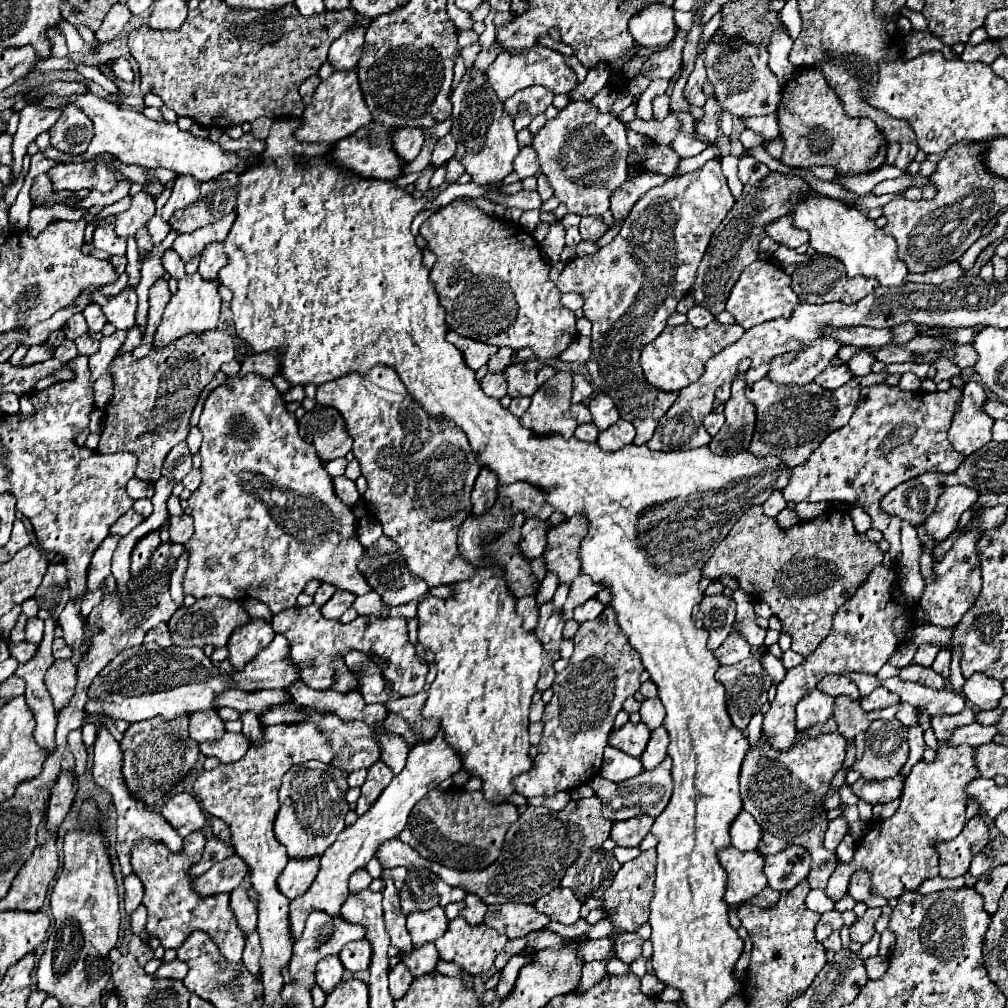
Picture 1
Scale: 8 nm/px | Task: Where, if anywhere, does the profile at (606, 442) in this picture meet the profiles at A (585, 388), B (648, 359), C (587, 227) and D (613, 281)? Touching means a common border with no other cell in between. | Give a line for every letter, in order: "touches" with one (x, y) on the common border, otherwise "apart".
A: apart
B: apart
C: apart
D: touches (632, 424)

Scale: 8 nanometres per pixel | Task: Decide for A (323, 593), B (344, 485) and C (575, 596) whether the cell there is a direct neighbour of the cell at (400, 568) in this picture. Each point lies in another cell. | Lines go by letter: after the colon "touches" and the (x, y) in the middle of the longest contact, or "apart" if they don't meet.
A: apart
B: apart
C: apart

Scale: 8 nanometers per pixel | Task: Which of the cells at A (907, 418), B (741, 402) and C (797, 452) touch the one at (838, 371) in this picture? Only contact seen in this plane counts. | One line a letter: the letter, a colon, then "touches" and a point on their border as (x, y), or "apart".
A: apart
B: apart
C: touches (829, 388)

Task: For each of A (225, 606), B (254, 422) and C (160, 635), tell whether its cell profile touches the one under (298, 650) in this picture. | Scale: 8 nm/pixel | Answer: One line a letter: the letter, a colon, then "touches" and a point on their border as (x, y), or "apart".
A: apart
B: touches (283, 610)
C: apart

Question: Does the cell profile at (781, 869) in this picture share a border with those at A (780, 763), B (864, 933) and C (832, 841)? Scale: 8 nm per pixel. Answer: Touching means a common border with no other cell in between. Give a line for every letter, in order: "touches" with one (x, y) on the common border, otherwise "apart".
A: touches (791, 846)
B: apart
C: apart

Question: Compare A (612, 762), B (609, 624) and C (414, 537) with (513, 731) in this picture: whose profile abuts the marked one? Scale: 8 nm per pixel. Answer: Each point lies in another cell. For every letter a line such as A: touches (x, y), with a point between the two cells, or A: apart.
A: apart
B: touches (520, 774)
C: touches (468, 579)

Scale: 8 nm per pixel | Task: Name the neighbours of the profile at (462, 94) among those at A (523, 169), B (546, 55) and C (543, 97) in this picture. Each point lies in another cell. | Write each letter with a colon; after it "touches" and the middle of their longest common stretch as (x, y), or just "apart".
A: touches (514, 159)
B: touches (492, 87)
C: touches (509, 114)

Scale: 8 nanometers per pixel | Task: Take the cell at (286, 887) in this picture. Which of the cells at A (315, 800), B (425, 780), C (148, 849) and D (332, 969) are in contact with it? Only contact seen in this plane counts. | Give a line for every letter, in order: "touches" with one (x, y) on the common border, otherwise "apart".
A: touches (304, 858)
B: touches (312, 881)
C: apart
D: apart

